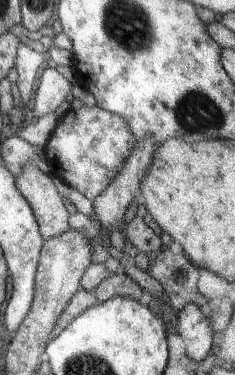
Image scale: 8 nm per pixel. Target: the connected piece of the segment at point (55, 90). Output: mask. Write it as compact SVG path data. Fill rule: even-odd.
M51 64L41 74L36 90L35 107L32 108L36 118L54 113L71 92L73 84L61 75Z

